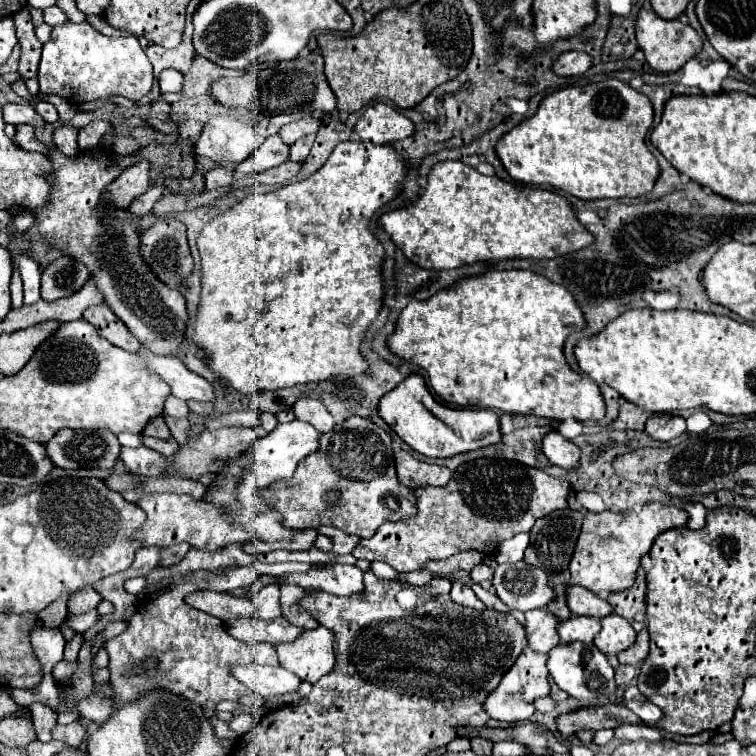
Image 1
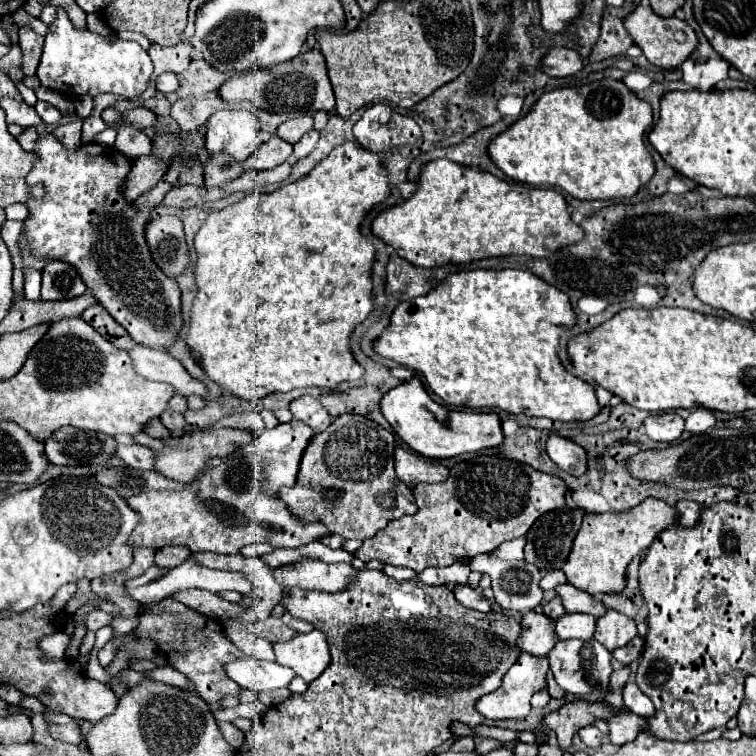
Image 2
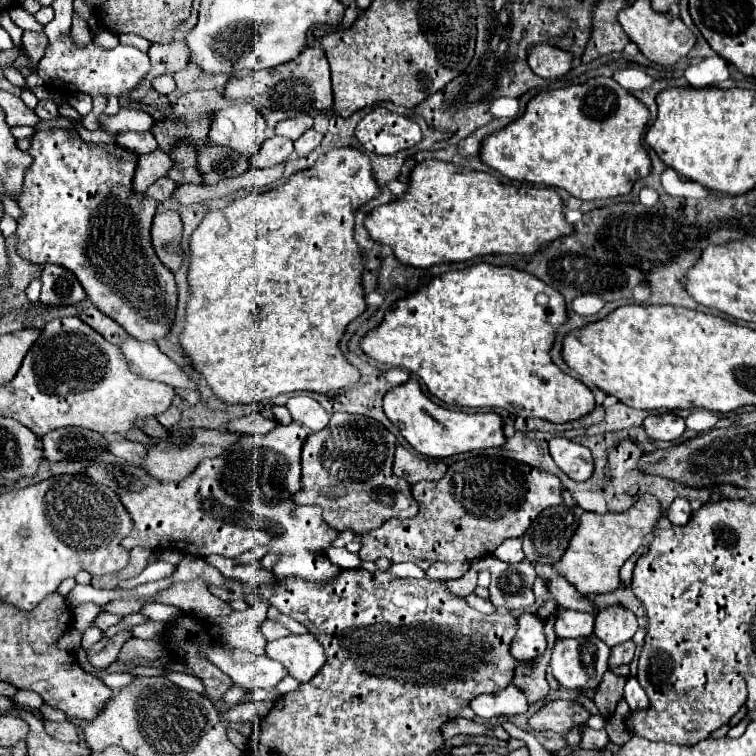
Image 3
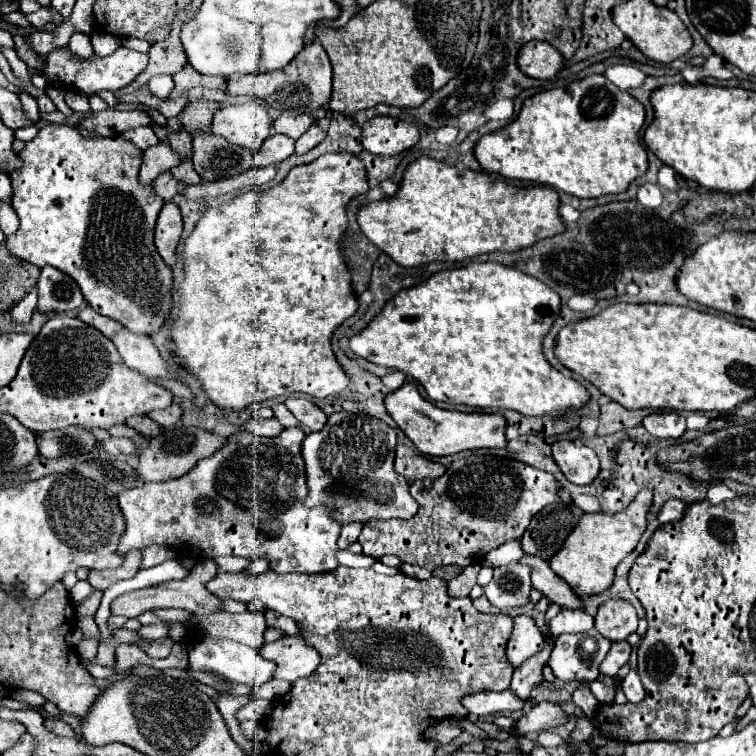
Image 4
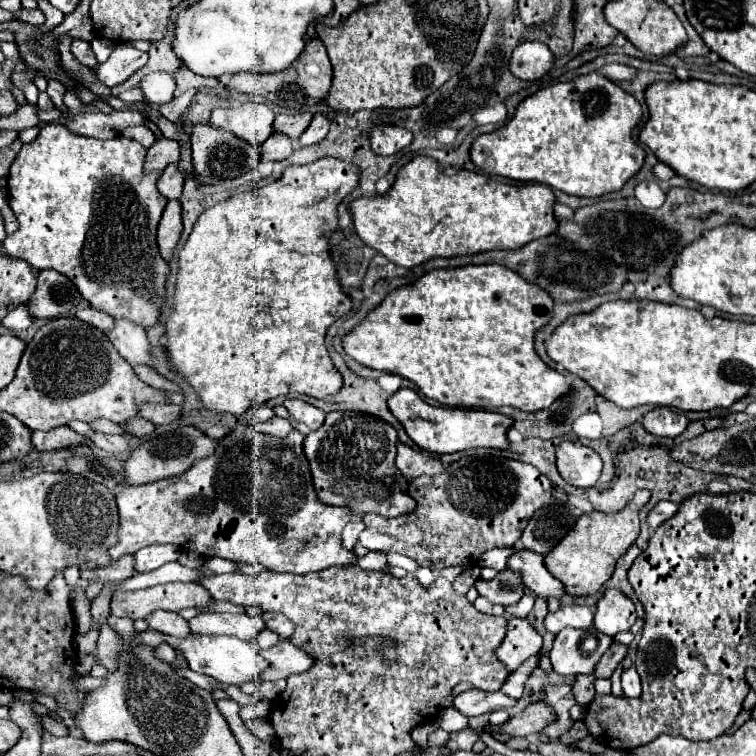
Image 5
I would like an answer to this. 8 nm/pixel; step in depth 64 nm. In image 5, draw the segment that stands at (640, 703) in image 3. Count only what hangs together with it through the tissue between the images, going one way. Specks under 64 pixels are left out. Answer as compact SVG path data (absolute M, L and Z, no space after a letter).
M630 666L624 674L622 674L622 688L624 688L624 694L628 698L638 698L640 692L642 692L642 686L640 686L640 676L636 672L634 666Z

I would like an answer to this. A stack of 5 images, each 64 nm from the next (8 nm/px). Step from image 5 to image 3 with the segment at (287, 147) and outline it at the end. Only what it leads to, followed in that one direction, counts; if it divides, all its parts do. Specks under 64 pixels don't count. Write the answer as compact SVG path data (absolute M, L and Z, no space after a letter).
M274 136L262 144L262 148L250 158L252 168L272 168L276 164L284 164L294 152L292 140L284 136Z

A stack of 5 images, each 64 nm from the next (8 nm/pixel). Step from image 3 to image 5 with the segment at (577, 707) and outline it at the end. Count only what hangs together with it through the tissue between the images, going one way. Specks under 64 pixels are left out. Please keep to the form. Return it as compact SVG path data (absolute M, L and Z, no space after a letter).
M534 702L524 712L512 716L506 724L502 724L500 732L510 734L510 736L528 736L534 732L538 734L554 720L556 720L554 708L548 708L548 704L544 702Z

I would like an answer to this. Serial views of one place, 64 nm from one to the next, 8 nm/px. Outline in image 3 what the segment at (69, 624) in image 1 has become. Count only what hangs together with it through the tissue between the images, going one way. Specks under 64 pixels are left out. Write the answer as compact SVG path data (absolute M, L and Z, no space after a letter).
M100 612L92 624L96 624L98 628L108 628L112 624L118 624L118 622L120 622L120 616L114 616L114 614L108 614L108 612Z

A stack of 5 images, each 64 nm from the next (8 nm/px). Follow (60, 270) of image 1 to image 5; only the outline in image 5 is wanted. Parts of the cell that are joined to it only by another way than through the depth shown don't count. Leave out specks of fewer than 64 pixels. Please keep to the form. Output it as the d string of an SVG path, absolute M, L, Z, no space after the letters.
M42 270L36 292L28 300L28 310L34 318L68 316L80 300L82 296L70 278L54 270Z

